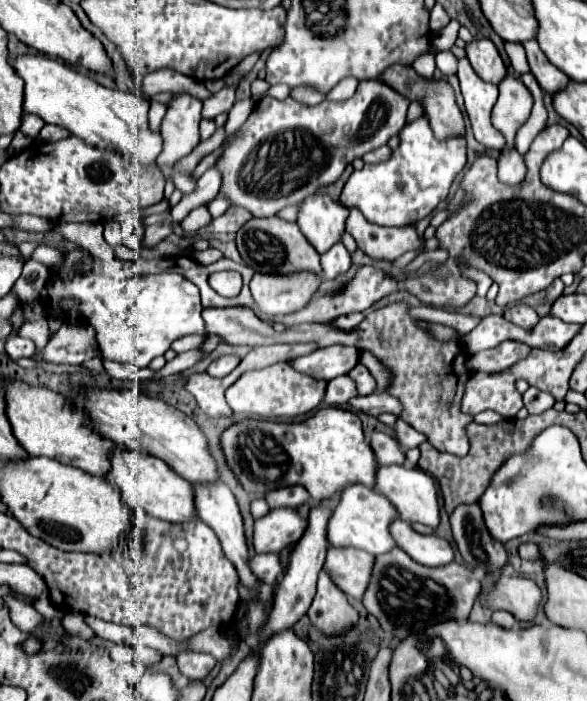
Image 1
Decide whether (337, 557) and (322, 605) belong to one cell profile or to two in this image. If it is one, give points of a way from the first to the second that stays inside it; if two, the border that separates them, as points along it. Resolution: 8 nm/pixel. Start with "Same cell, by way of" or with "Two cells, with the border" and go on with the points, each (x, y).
Two cells, with the border (323, 570), (329, 573), (329, 576), (331, 576), (332, 581), (340, 588), (340, 591), (343, 591), (348, 596), (348, 599), (350, 600)

